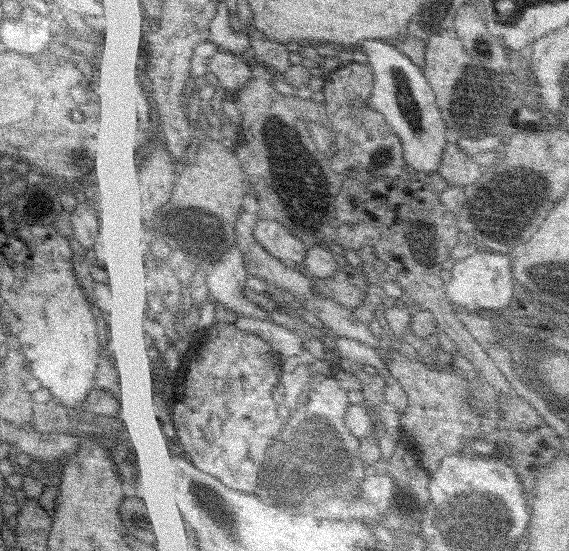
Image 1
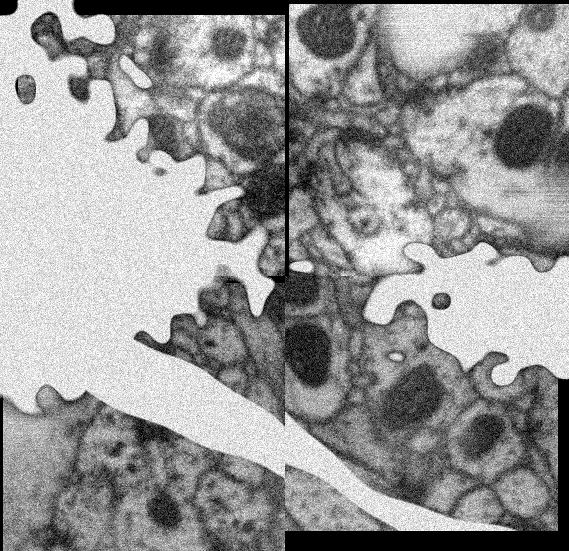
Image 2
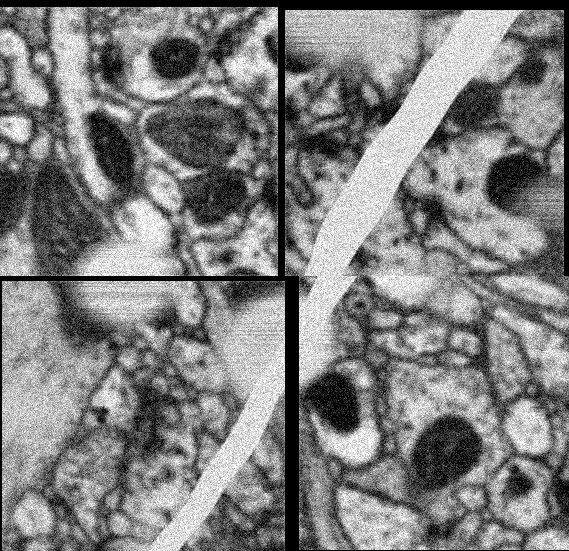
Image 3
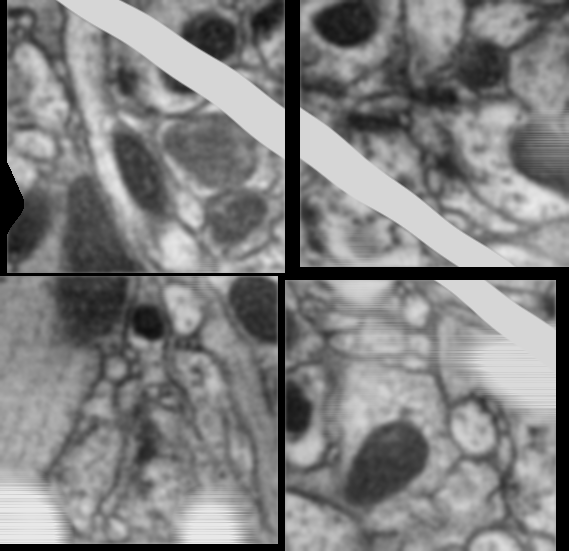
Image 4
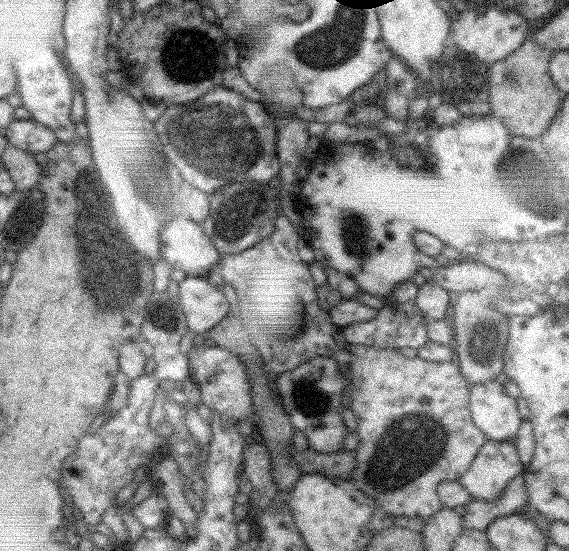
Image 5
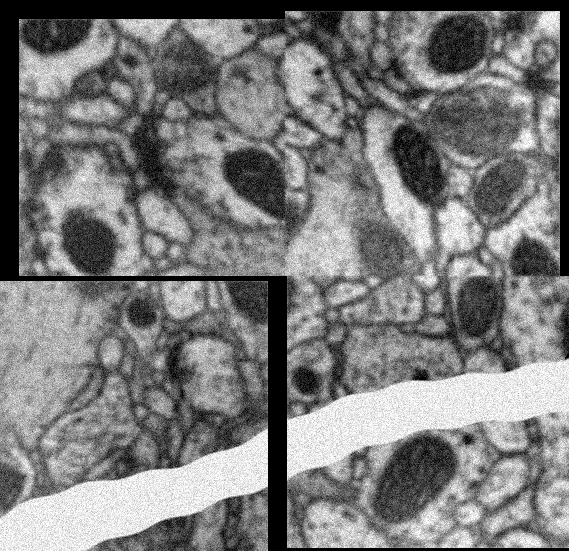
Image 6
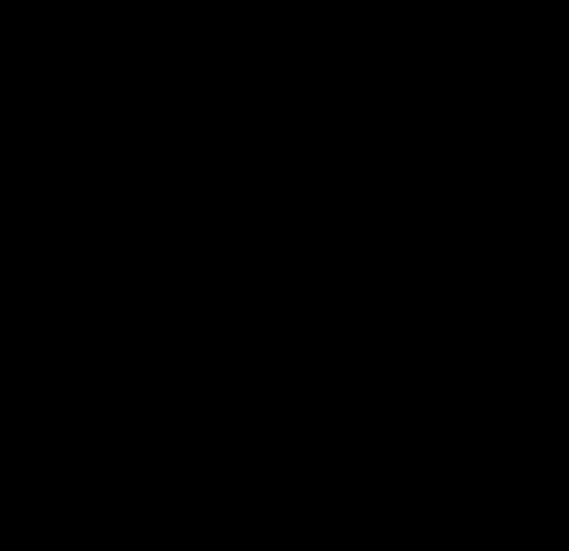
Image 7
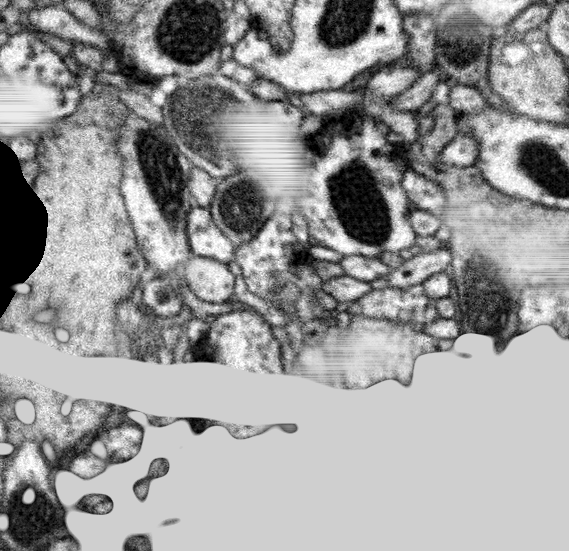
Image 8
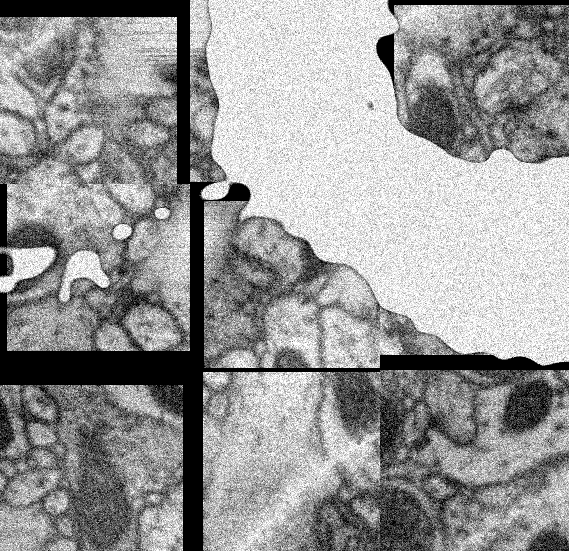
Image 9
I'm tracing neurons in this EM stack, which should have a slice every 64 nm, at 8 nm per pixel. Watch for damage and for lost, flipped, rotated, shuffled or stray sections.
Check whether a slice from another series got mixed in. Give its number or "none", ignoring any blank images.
1

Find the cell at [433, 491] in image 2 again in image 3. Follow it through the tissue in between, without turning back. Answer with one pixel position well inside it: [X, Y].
[492, 535]

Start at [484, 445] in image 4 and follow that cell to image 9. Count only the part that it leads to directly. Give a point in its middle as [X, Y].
[129, 184]

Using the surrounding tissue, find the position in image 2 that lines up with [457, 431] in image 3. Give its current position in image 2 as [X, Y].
[423, 381]

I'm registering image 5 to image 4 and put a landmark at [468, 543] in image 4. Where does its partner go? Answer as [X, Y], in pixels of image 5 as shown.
[489, 529]

